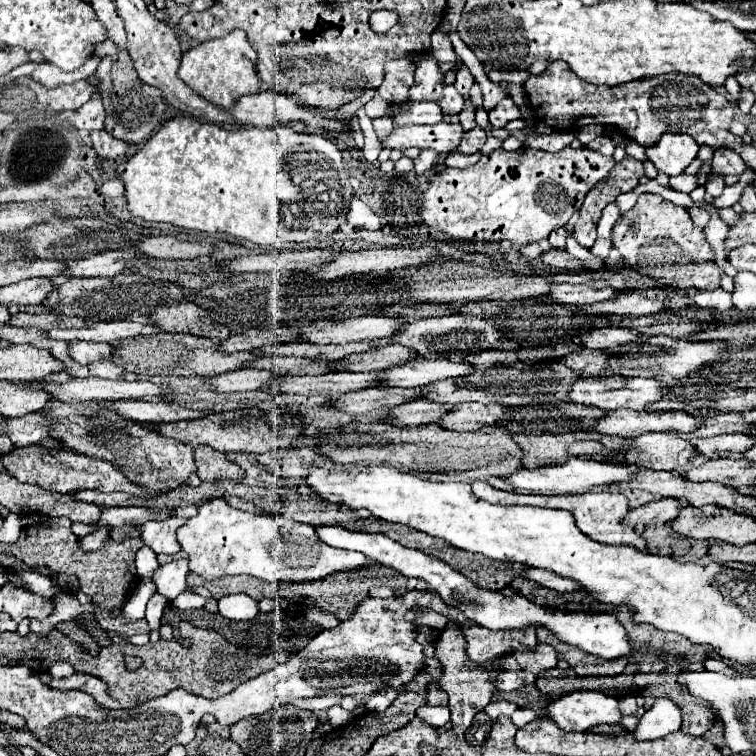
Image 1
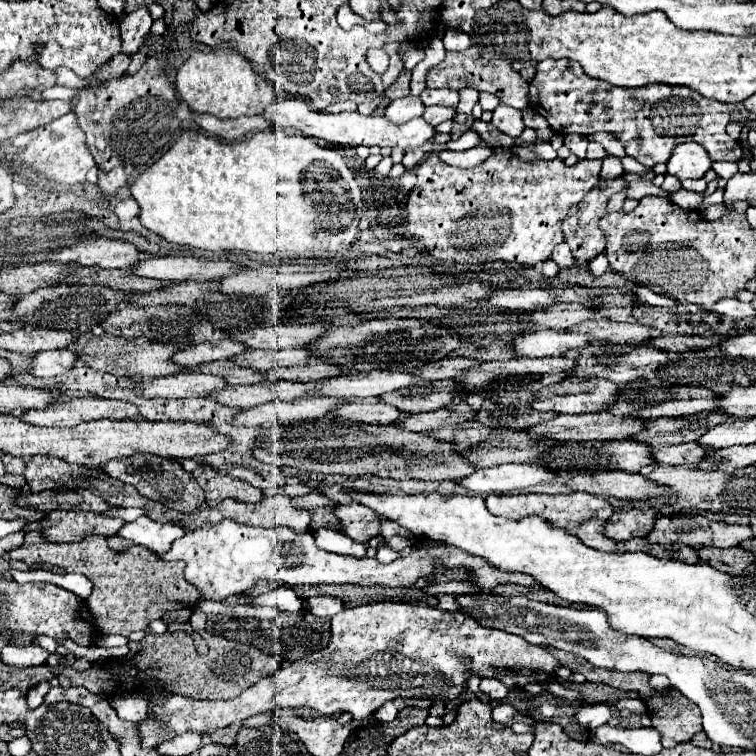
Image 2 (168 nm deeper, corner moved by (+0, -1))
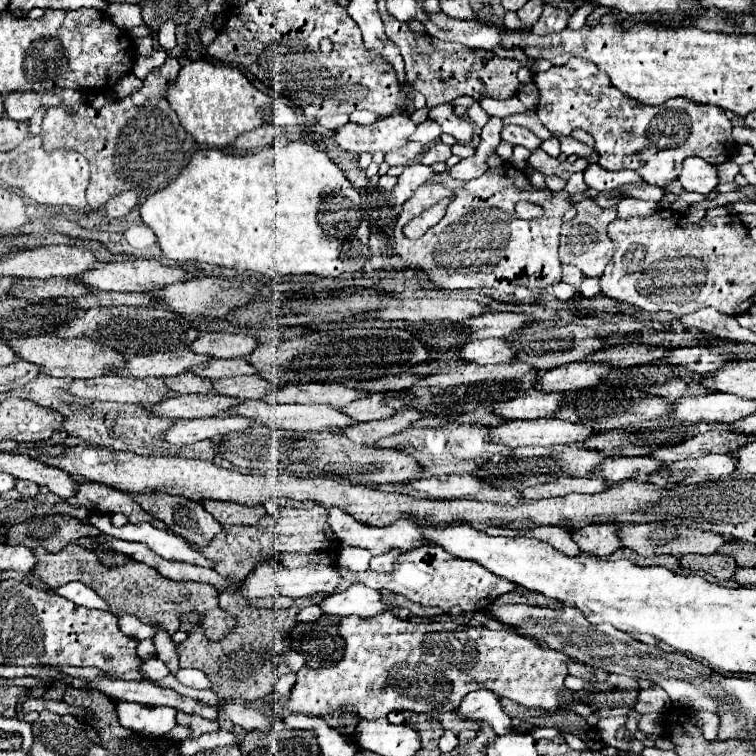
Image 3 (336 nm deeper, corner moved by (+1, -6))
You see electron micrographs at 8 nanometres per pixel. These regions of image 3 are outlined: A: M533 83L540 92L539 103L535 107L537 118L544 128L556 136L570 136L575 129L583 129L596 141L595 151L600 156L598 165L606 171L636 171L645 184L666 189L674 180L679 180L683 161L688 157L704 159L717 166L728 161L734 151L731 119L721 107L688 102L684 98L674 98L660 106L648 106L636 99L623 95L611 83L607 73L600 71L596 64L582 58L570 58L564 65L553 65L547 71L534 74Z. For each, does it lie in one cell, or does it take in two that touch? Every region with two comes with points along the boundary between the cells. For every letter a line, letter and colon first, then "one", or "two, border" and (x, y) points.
A: one

